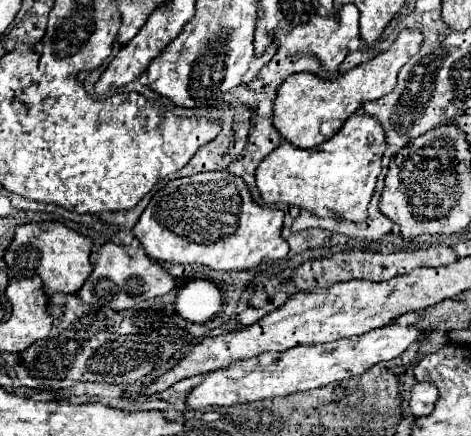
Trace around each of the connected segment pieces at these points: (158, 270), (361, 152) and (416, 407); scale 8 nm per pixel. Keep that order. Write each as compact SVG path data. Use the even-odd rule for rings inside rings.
M106 242L98 250L92 252L90 262L92 262L94 270L88 276L82 290L78 292L78 296L88 304L98 304L98 306L110 304L112 310L126 310L126 308L132 308L132 306L144 302L144 300L164 296L176 286L174 276L170 276L162 268L162 264L152 260L142 248L138 248L138 252L134 256L130 256L126 246Z
M364 112L352 114L344 126L324 144L304 150L282 142L270 156L256 168L256 186L264 202L286 202L310 210L322 218L342 218L362 222L368 212L368 202L376 188L380 162L386 148L386 134L374 116Z
M418 382L412 388L412 398L410 398L410 410L412 410L412 414L416 418L418 416L428 416L434 410L436 398L438 398L438 390L436 390L434 384L430 384L430 382Z

